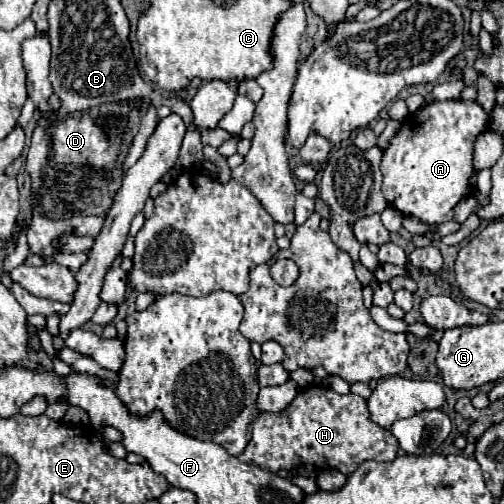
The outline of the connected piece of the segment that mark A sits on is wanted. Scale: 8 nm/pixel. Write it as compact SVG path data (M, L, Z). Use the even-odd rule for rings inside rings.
M471 100L431 102L409 114L389 146L383 150L383 196L403 216L413 216L427 226L451 222L455 206L475 194L469 178L475 174L473 150L479 134L489 130L491 114Z

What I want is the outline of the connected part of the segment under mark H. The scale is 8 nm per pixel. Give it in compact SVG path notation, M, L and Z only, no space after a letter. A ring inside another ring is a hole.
M307 386L299 390L283 412L261 412L255 418L253 438L239 458L267 472L281 468L295 470L301 464L313 464L317 468L335 468L349 476L365 460L395 460L398 450L395 436L369 418L367 402L361 396L341 396L327 386Z

